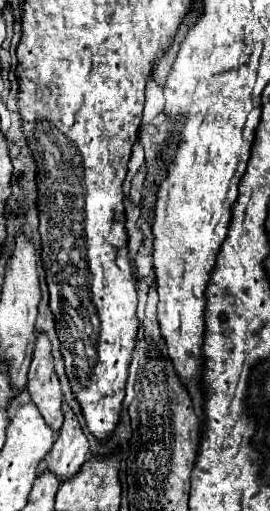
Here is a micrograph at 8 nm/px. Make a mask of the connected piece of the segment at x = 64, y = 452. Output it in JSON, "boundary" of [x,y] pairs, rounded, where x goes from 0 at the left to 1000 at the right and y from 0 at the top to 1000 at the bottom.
{"boundary":[[[233,796],[233,808],[241,828],[219,843],[219,855],[196,867],[174,894],[159,894],[159,902],[144,906],[144,926],[181,918],[226,941],[270,933],[330,890],[330,867],[300,832],[285,828],[285,812],[256,796]]]}

